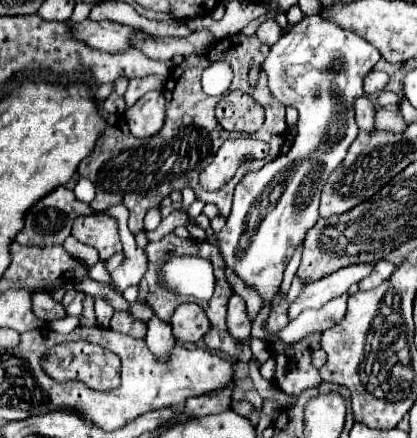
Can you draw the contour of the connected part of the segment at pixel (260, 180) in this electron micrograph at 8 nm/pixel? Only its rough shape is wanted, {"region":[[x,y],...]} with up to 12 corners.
{"region":[[304,17],[268,53],[298,109],[290,153],[248,171],[218,233],[270,301],[358,135],[380,53]]}

